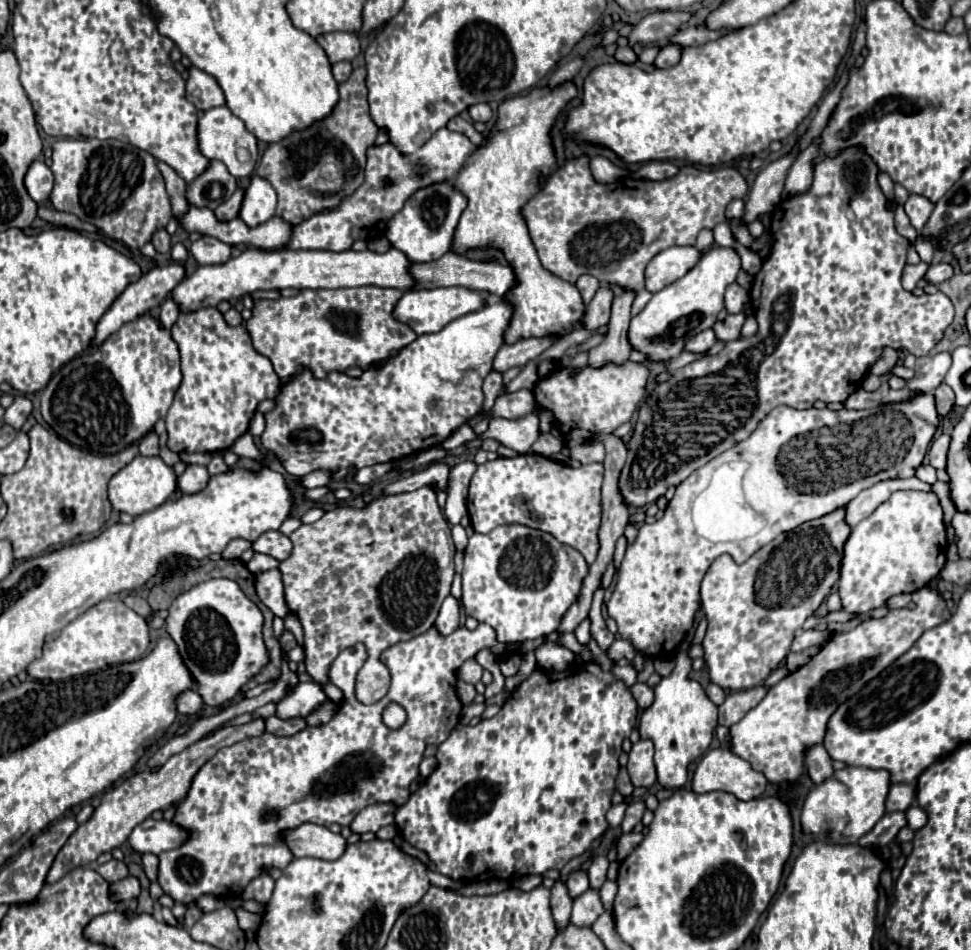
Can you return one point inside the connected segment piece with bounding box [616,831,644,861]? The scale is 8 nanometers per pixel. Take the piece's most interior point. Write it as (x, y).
(626, 843)

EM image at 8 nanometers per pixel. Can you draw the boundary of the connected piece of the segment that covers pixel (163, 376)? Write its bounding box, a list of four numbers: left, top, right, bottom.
[41,315,181,455]

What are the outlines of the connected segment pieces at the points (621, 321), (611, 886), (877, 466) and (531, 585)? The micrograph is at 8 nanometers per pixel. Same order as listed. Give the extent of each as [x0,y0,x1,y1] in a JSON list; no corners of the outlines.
[[589,291,635,369],[599,881,617,911],[607,393,939,657],[461,525,587,649]]

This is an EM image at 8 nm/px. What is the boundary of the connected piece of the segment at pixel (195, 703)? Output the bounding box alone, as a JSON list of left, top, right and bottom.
[177,689,203,717]

